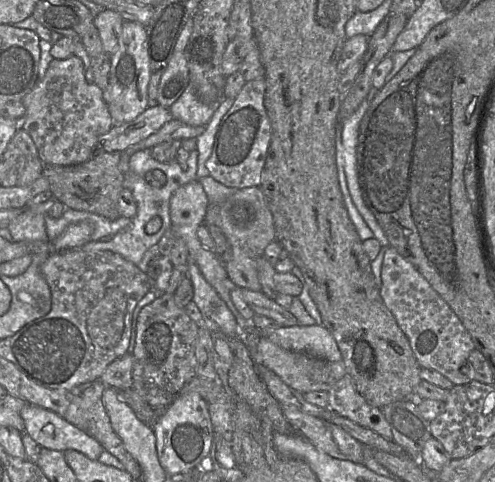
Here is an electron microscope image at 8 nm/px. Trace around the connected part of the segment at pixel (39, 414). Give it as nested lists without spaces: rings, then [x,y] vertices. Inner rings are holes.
[[[27,403],[20,415],[25,432],[41,448],[61,452],[76,450],[91,460],[97,460],[104,450],[96,439],[51,410]]]

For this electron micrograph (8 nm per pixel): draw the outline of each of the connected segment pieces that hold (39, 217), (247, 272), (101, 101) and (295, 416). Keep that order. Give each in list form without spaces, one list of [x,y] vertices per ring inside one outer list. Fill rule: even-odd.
[[[53,197],[36,206],[30,206],[7,225],[13,241],[27,243],[47,243],[49,242],[46,232],[46,217],[49,210],[59,202]]]
[[[258,186],[237,190],[220,204],[208,205],[206,225],[215,225],[221,229],[230,246],[230,258],[224,262],[224,268],[232,286],[260,291],[256,259],[263,255],[265,247],[276,239],[276,231],[267,200]]]
[[[74,55],[67,59],[53,59],[43,79],[37,81],[22,101],[26,108],[22,129],[31,136],[44,165],[73,166],[86,162],[95,153],[99,137],[113,126],[102,90],[86,80],[83,62]]]
[[[293,405],[281,407],[287,421],[312,445],[340,460],[363,464],[362,444],[340,427],[304,413]]]

